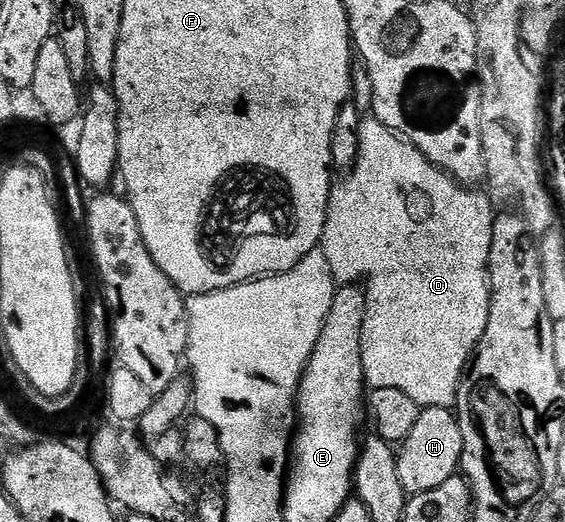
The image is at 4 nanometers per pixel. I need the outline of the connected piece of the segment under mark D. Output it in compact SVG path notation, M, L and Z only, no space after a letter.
M373 116L360 121L359 131L361 132L361 144L359 145L355 165L352 166L350 170L346 171L346 173L340 177L343 179L341 179L340 182L338 179L331 188L331 195L329 196L329 212L327 213L327 219L325 220L325 232L323 233L321 249L325 252L325 260L329 260L329 264L331 265L331 275L334 276L336 283L365 284L367 292L367 311L365 312L365 324L363 325L363 331L361 332L361 360L363 361L364 383L366 383L371 390L376 390L377 388L397 388L400 392L406 392L409 396L413 396L413 400L421 408L429 406L436 406L437 408L454 407L455 397L459 394L459 381L463 379L464 373L475 353L475 347L478 346L480 340L482 340L483 333L487 327L487 321L489 320L489 308L491 307L491 277L489 276L487 269L489 268L489 248L493 244L493 224L497 217L497 210L494 210L496 207L493 205L492 199L488 197L486 193L483 193L484 195L478 194L478 192L475 191L478 189L468 188L464 183L456 182L451 175L446 174L443 169L430 162L428 158L412 144L412 142L407 141L403 135L395 133L395 131L389 129L385 124L381 124Z

